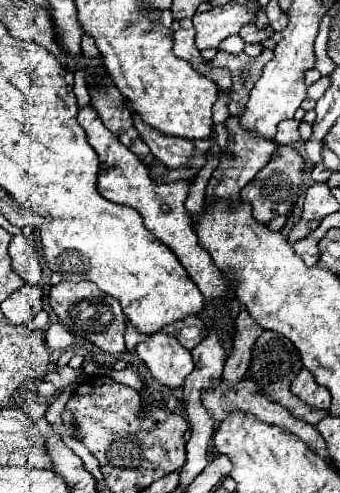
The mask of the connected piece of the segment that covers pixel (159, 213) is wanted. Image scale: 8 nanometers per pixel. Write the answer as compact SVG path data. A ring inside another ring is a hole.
M91 105L79 107L77 113L77 123L85 129L87 133L87 143L95 149L95 153L99 155L99 193L113 201L113 203L121 203L127 207L133 207L135 211L139 211L139 215L145 221L145 227L161 241L165 243L179 259L179 263L185 267L187 275L195 281L195 285L199 287L199 291L205 297L205 303L217 303L219 299L227 297L227 283L221 275L221 271L215 267L211 255L199 247L197 243L197 235L191 227L191 219L187 217L187 211L179 211L183 209L183 203L189 195L191 189L191 181L175 181L175 183L155 183L149 179L147 175L147 167L145 163L141 163L119 139L115 133L111 133L103 121L99 119L97 111ZM167 203L171 207L169 213L165 213L161 209L161 205Z

